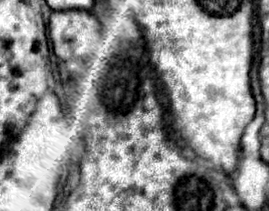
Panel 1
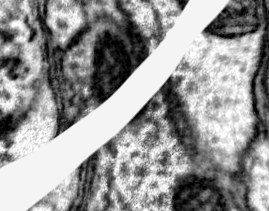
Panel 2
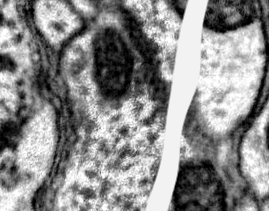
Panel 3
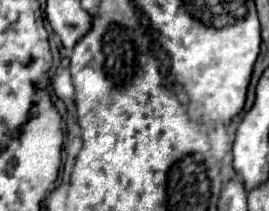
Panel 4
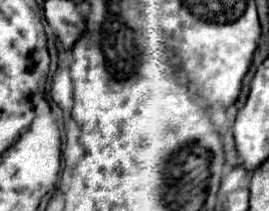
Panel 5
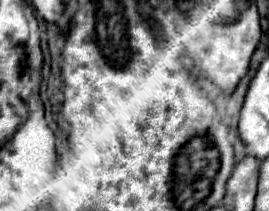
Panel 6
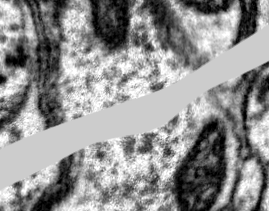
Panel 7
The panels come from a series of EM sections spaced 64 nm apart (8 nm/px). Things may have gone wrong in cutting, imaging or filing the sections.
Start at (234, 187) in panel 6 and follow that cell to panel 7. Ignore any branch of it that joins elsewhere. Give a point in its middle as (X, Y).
(246, 200)

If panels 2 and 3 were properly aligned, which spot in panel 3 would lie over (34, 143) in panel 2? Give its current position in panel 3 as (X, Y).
(39, 151)

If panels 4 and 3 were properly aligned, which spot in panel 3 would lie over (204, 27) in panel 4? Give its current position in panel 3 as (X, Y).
(212, 28)

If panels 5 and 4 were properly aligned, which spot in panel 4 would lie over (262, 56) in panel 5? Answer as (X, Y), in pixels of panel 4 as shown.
(262, 61)

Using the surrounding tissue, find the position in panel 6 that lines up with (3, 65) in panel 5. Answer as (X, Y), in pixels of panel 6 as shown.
(0, 64)

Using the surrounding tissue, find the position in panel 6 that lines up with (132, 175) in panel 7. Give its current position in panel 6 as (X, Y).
(128, 158)

